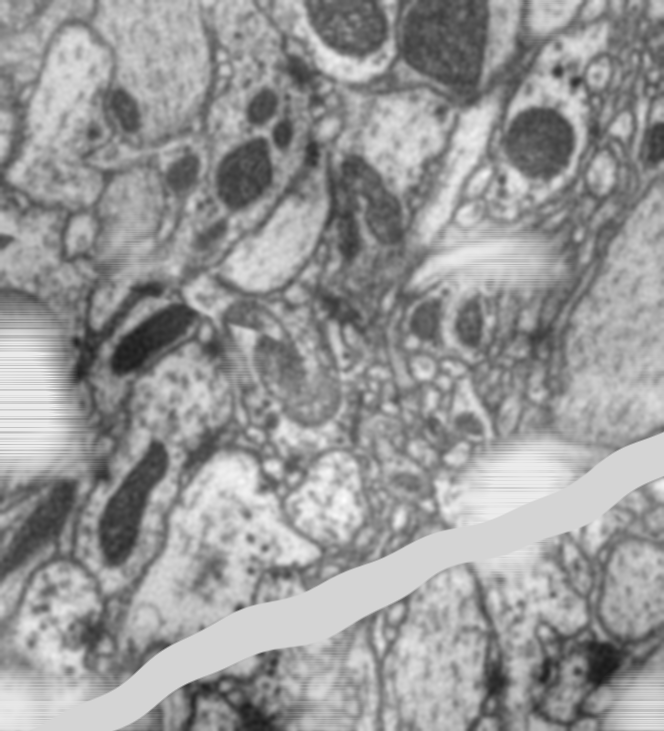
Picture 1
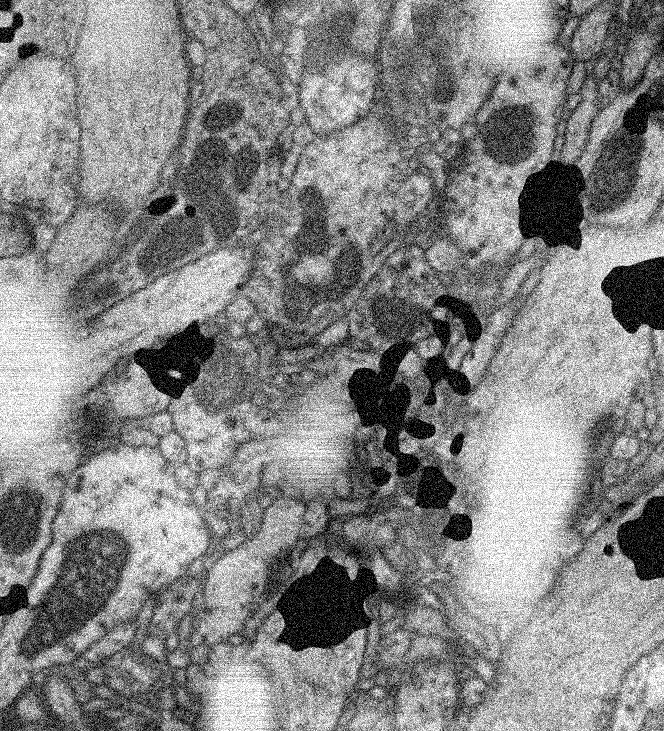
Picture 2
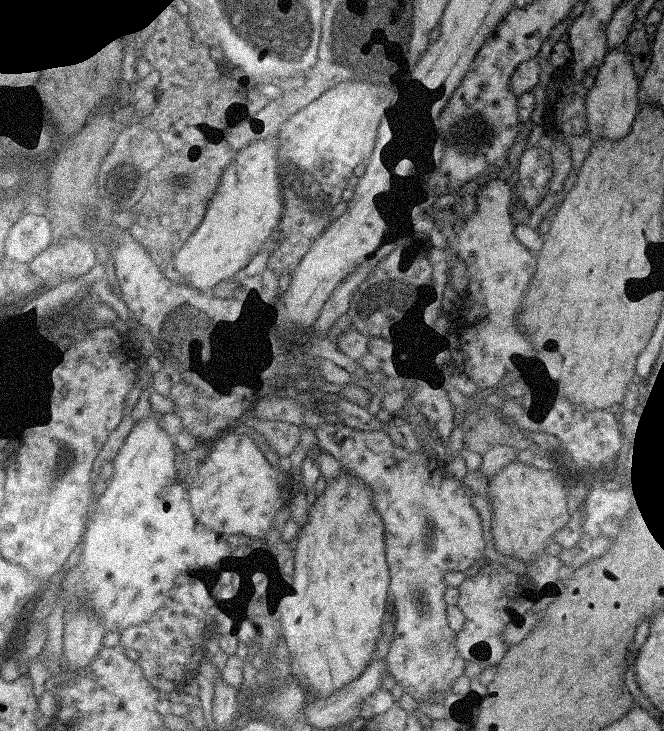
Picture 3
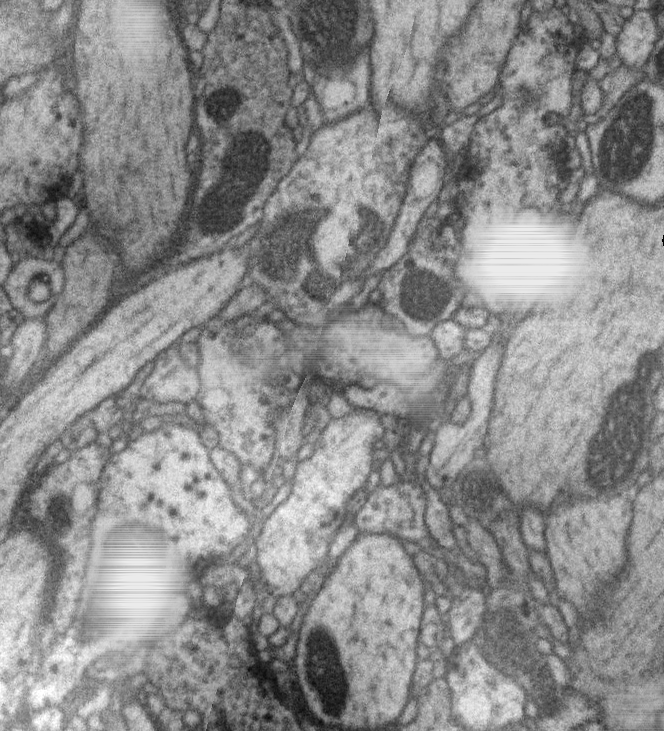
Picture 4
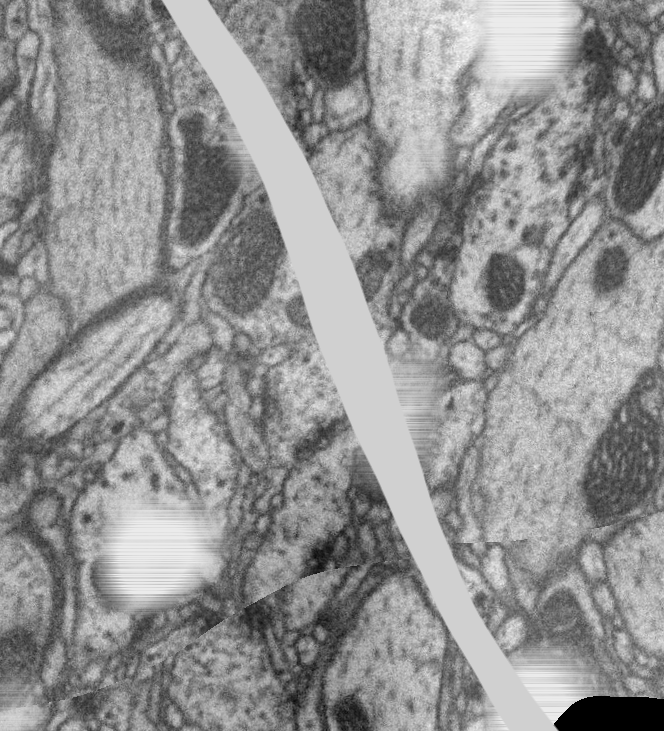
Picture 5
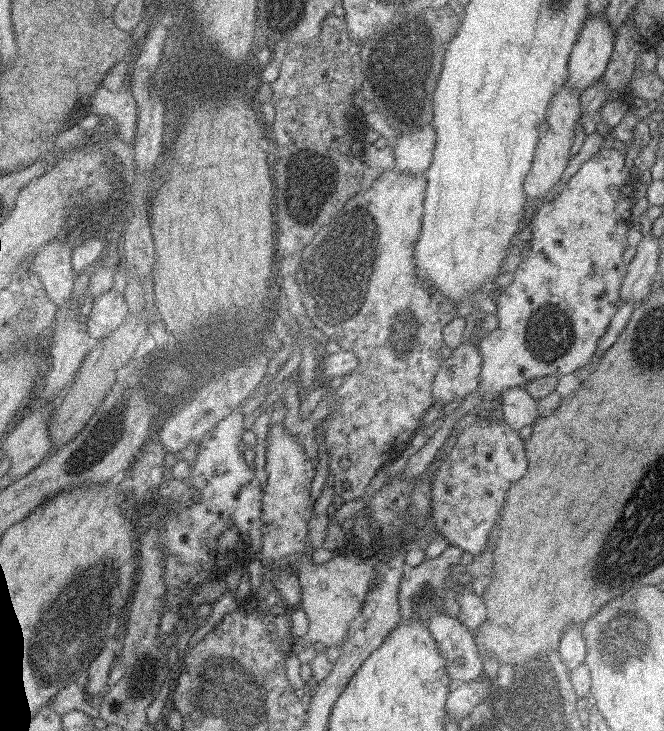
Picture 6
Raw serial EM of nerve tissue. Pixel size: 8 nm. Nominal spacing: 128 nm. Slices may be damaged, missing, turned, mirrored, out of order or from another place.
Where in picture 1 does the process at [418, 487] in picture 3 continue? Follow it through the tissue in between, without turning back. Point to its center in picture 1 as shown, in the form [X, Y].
[521, 584]

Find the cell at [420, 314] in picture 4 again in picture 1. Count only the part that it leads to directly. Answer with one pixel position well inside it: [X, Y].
[460, 320]

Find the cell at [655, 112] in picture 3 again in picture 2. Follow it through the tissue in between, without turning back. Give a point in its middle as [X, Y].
[558, 393]

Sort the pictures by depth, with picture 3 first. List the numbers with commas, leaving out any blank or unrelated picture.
3, 1, 2, 4, 5, 6

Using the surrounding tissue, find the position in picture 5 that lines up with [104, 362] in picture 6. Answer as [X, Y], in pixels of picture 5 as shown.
[9, 387]

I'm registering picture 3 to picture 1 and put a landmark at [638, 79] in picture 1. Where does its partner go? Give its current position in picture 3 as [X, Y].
[568, 73]

